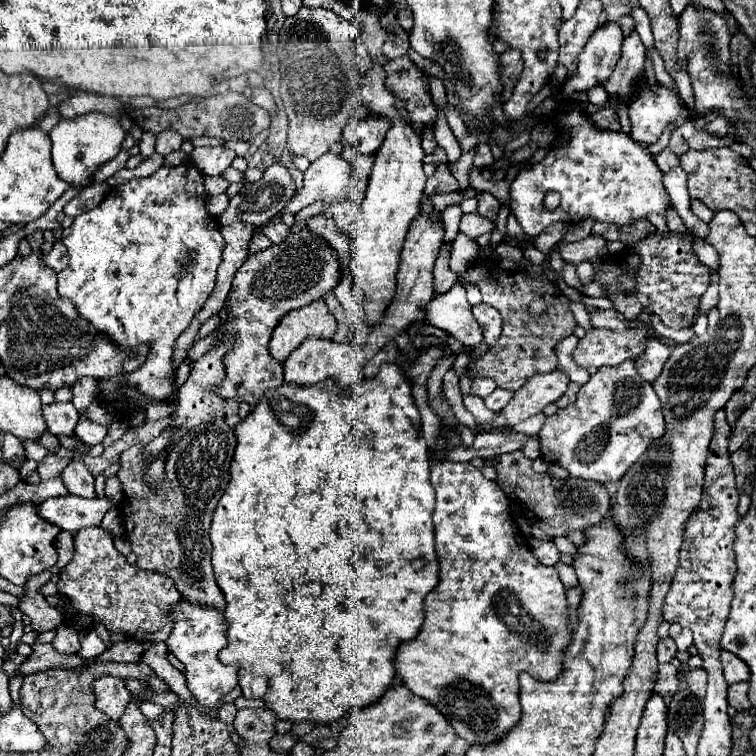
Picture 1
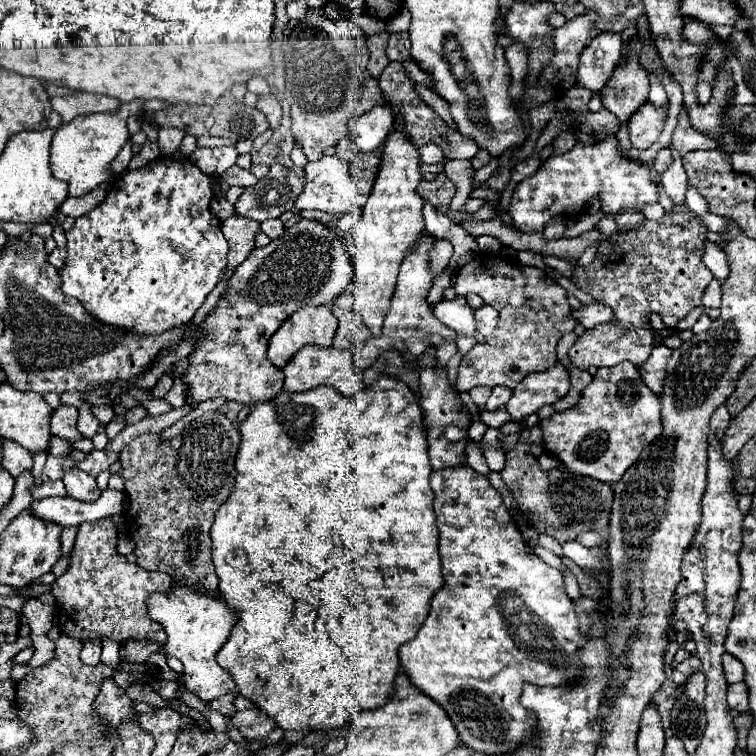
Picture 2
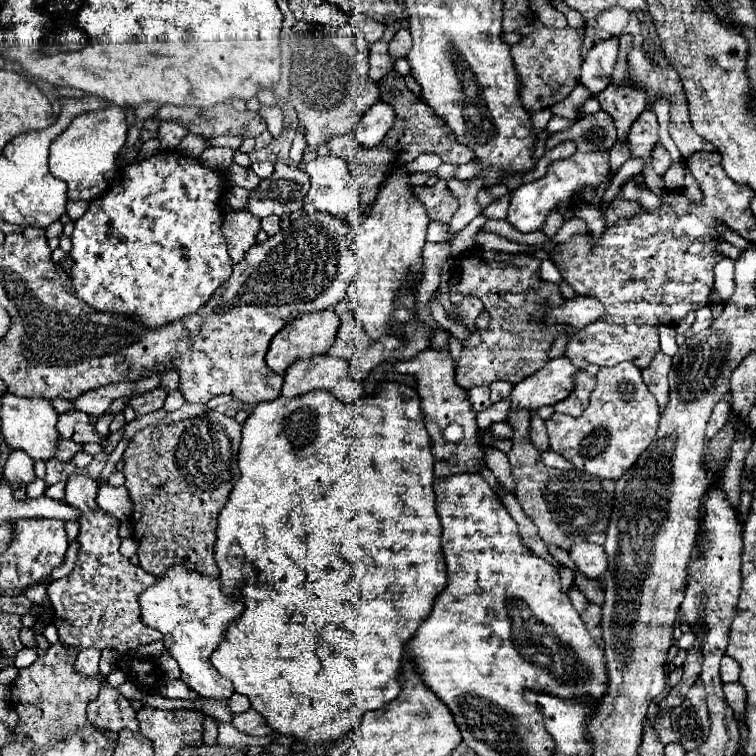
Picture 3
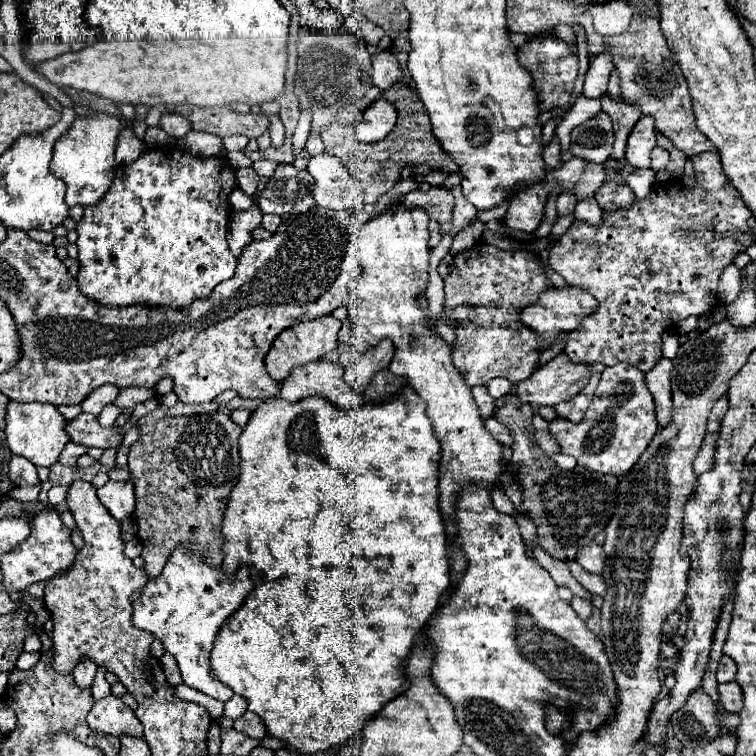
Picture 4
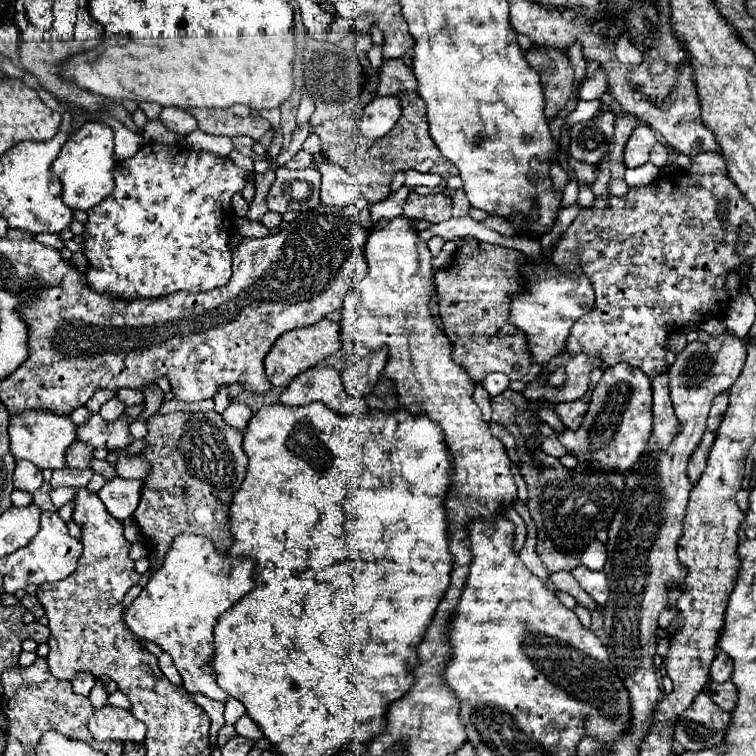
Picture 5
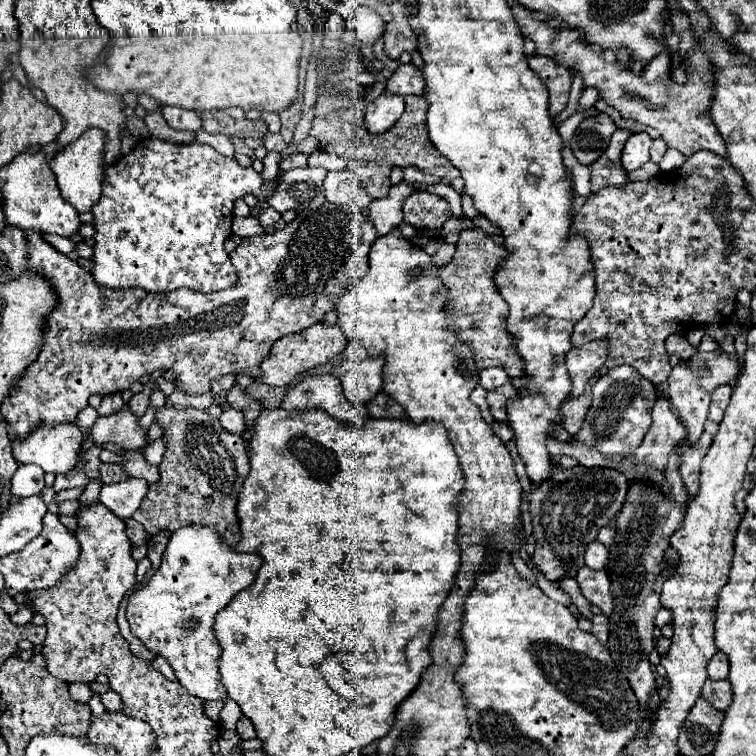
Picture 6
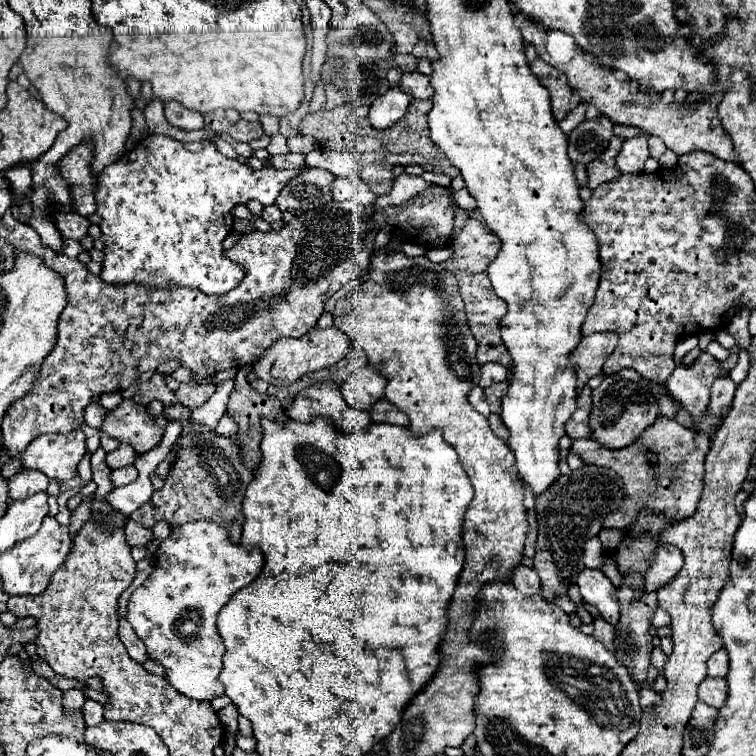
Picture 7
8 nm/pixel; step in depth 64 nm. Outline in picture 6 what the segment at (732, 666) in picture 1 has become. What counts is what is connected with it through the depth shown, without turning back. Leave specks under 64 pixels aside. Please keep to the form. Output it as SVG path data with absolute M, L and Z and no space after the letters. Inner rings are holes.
M716 652L716 656L712 656L712 660L708 662L708 676L712 680L724 680L728 676L728 658L724 652Z

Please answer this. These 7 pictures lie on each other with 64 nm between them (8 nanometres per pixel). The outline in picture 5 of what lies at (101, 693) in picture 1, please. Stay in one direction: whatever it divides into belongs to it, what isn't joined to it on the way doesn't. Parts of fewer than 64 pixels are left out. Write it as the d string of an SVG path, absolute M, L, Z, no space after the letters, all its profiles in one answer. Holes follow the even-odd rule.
M104 706L88 720L88 728L94 740L118 740L142 746L146 740L146 724L132 718L128 710Z

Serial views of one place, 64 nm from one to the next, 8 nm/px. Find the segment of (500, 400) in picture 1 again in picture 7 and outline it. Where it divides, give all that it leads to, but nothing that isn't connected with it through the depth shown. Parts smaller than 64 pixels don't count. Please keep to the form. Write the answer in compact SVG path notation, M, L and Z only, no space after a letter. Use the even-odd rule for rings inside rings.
M490 362L490 364L484 364L482 366L482 378L480 378L480 386L486 388L490 386L492 382L504 382L508 378L508 370L496 362Z

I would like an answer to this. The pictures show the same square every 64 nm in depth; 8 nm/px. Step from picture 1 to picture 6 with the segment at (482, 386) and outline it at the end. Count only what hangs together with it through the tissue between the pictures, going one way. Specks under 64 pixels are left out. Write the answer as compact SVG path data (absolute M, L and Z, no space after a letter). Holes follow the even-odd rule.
M476 386L476 388L472 390L472 394L470 394L470 400L480 408L484 420L486 420L488 424L492 424L494 418L492 418L492 414L490 414L490 408L488 408L488 402L486 402L486 390L480 388L480 386Z

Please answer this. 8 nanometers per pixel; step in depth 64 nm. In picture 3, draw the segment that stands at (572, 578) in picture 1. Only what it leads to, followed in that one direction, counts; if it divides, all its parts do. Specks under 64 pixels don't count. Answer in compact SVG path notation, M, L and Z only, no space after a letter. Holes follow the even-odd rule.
M570 586L570 590L568 590L568 596L570 596L570 602L572 602L572 606L582 614L584 610L586 610L586 606L588 606L588 600L580 594L580 590L576 588L576 586Z

